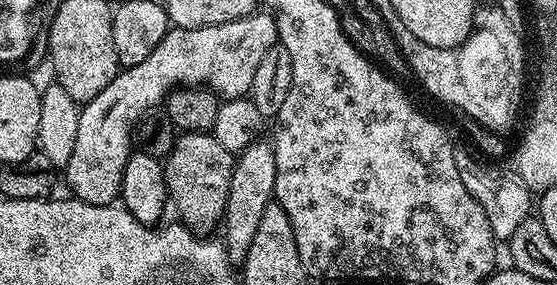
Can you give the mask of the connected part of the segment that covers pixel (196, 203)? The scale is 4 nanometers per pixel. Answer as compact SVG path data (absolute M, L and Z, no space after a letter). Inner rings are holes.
M180 132L175 146L163 161L163 174L170 204L179 212L178 220L196 235L210 234L210 229L223 221L226 197L229 195L230 177L235 157L211 133Z

